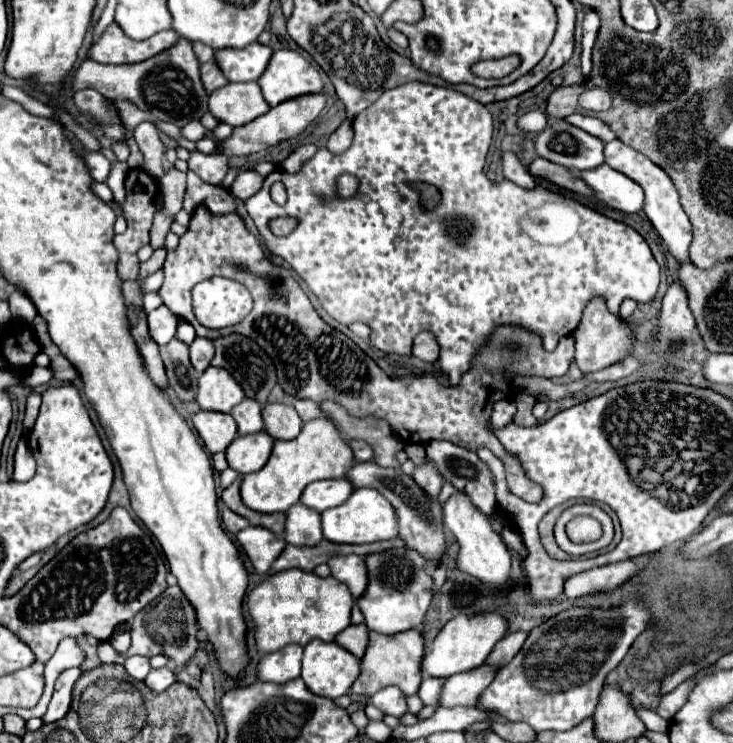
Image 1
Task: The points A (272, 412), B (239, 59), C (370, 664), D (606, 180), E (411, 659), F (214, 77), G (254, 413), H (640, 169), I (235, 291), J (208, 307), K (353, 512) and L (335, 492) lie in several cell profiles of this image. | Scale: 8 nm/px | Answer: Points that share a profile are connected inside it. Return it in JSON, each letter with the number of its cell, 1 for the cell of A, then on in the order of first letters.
{"A":1,"B":2,"C":3,"D":4,"E":3,"F":5,"G":6,"H":7,"I":8,"J":8,"K":9,"L":10}

